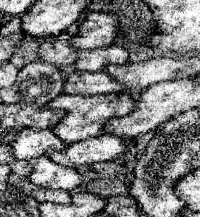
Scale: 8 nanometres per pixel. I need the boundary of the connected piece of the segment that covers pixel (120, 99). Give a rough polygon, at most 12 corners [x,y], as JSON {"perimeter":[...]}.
{"perimeter":[[61,94],[47,104],[65,110],[53,128],[73,144],[105,134],[111,118],[135,110],[119,96]]}

